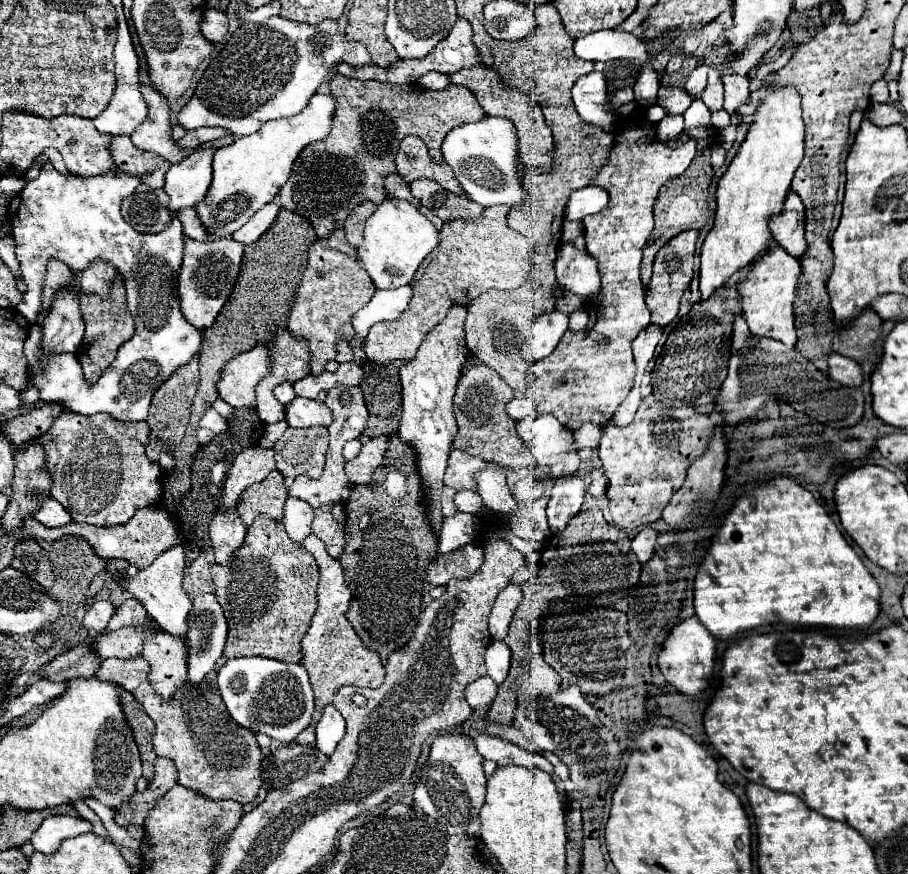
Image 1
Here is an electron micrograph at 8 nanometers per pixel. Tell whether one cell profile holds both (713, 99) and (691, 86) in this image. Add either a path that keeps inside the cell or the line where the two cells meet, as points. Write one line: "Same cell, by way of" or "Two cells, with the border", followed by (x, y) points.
Two cells, with the border (701, 99), (702, 95), (704, 94), (705, 88), (707, 87), (708, 71), (711, 67)

